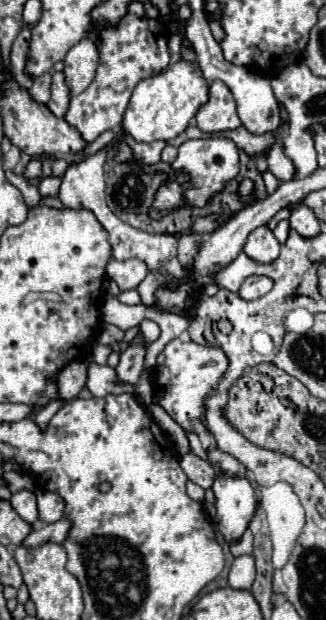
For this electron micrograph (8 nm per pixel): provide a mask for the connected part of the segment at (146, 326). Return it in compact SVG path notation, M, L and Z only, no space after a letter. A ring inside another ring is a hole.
M144 319L144 321L140 323L138 335L144 339L144 347L150 347L150 343L158 339L158 335L160 335L160 327L158 327L154 321L148 321L148 319Z

